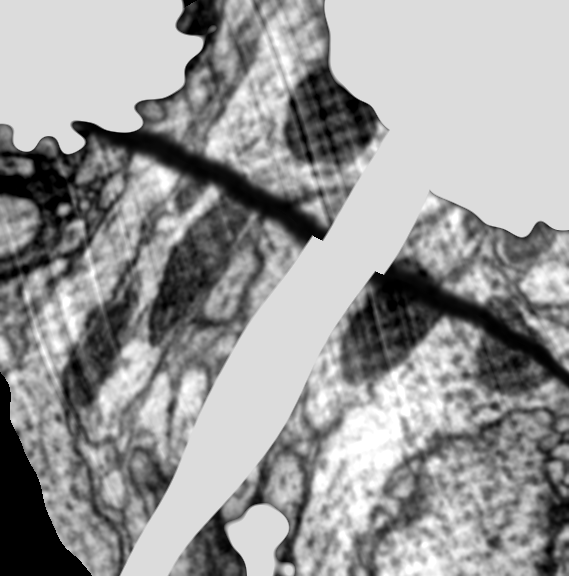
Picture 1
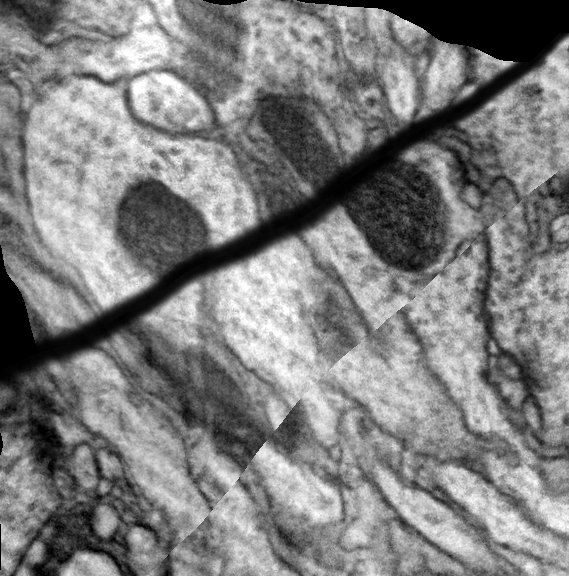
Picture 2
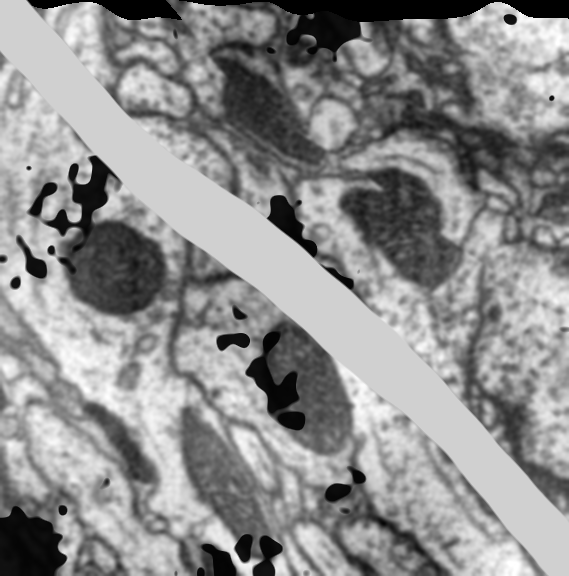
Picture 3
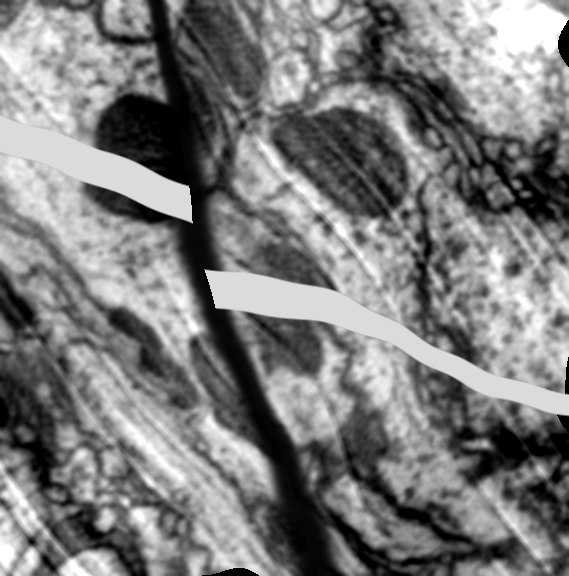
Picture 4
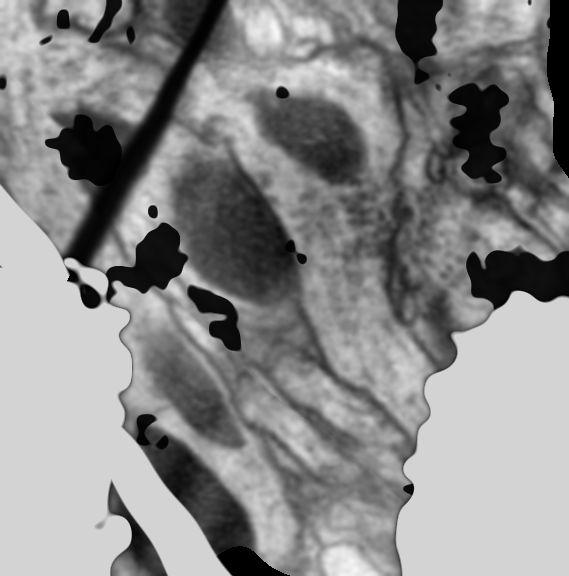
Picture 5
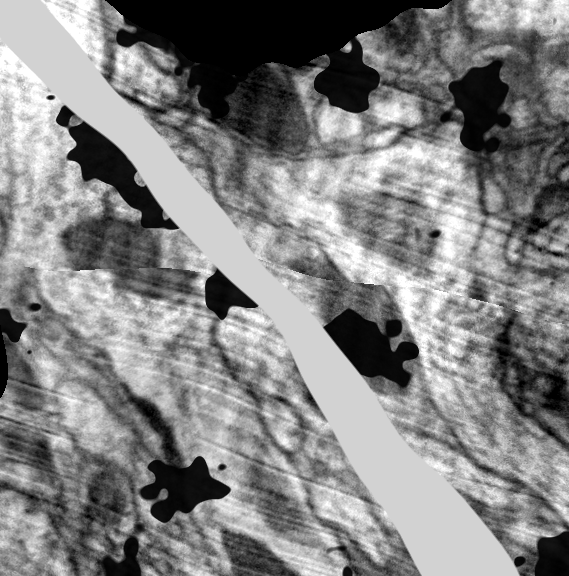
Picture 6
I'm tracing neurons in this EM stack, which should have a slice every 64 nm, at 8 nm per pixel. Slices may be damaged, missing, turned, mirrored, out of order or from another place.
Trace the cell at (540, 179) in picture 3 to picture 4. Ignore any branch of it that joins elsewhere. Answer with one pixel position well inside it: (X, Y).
(491, 149)

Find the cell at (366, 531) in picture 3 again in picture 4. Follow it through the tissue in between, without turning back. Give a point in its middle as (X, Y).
(408, 541)

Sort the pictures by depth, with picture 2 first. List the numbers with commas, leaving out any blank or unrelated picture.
2, 4, 1, 3, 5, 6

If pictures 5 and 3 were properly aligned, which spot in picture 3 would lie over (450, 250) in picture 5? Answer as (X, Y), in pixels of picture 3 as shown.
(535, 351)

